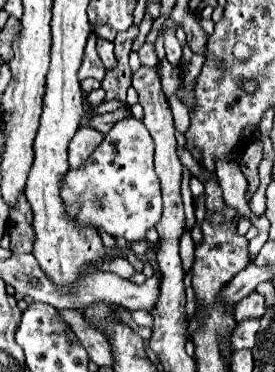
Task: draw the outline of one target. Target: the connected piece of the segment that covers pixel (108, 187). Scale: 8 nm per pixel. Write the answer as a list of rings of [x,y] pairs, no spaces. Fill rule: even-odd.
[[[128,116],[112,126],[112,130],[104,136],[102,144],[94,150],[94,154],[80,166],[70,168],[62,180],[60,194],[64,198],[64,210],[70,220],[78,228],[94,228],[104,230],[114,238],[124,238],[128,242],[146,240],[146,232],[154,228],[162,216],[162,194],[160,194],[160,180],[154,172],[154,142],[148,134],[142,120]]]

